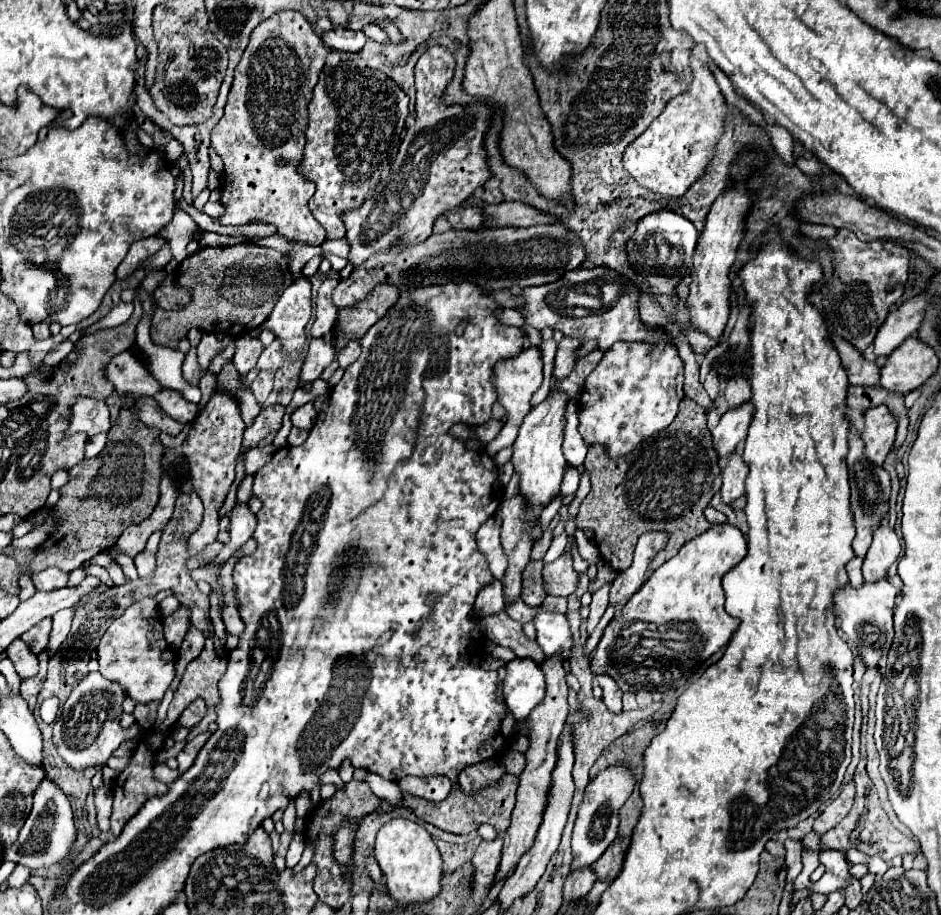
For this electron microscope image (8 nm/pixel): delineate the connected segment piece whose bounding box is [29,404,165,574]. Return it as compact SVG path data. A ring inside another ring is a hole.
M125 404L109 430L105 450L91 460L81 460L69 470L71 480L59 490L61 498L53 508L59 526L35 550L29 572L33 574L49 566L73 572L95 554L115 546L127 526L149 518L159 500L163 448L165 446L159 442L159 430L145 426L129 404Z

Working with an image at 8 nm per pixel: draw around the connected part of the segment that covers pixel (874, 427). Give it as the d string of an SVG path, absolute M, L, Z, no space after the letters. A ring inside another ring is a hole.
M877 406L867 410L865 414L865 430L861 434L865 442L865 456L875 462L883 464L887 454L893 448L895 442L895 430L897 430L897 420L895 416L887 410L887 406Z

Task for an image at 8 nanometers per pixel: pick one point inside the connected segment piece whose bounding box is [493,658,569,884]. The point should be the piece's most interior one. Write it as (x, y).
(545, 723)

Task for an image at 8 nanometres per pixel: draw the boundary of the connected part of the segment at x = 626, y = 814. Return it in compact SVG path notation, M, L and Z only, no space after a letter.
M639 788L633 790L631 798L625 802L623 810L621 810L621 824L619 824L619 838L629 838L639 816L641 816L641 796L639 796Z

